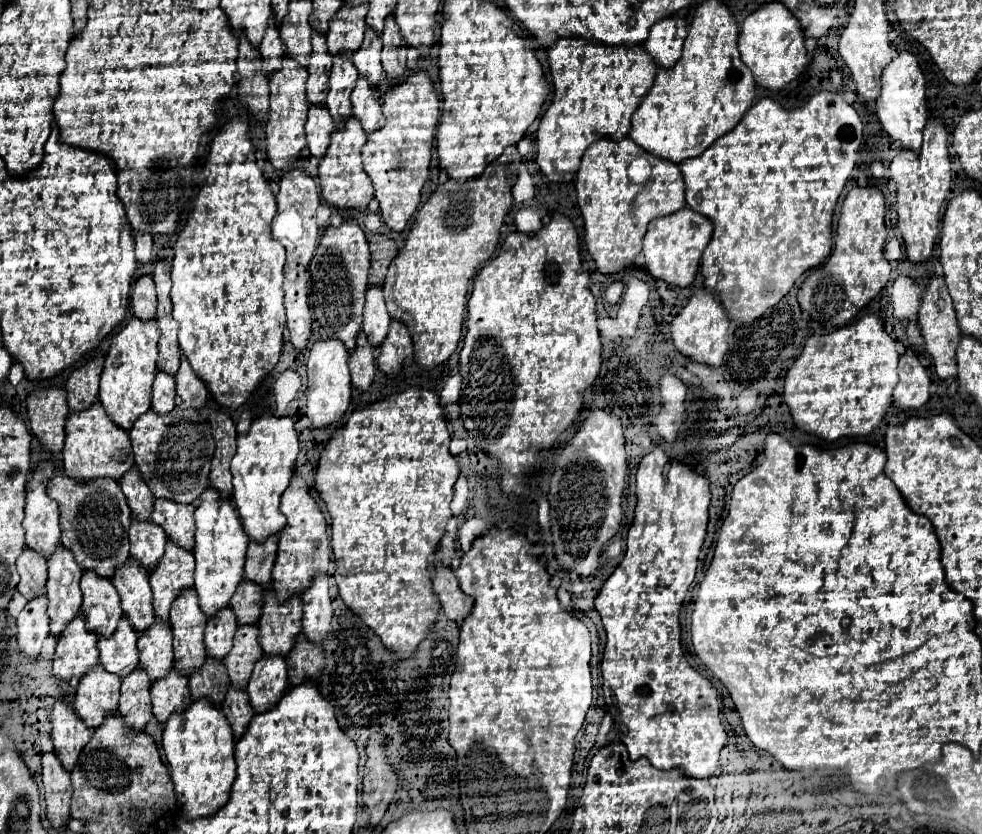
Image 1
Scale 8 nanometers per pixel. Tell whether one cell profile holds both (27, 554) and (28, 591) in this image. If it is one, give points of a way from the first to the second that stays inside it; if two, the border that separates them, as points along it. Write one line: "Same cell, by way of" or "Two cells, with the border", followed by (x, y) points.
Same cell, by way of (25, 573)

